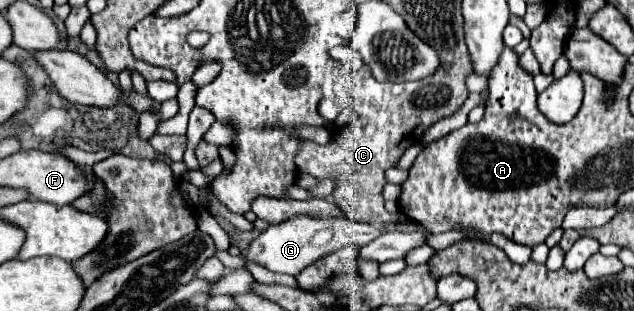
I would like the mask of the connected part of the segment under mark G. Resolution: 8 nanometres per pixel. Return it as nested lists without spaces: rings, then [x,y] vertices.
[[[293,217],[293,221],[285,221],[285,225],[271,225],[267,227],[245,251],[243,259],[257,263],[273,273],[285,275],[299,275],[309,265],[317,263],[321,257],[339,251],[345,245],[367,245],[369,241],[377,239],[381,231],[377,225],[369,223],[355,223],[349,219],[313,219],[313,217]]]

